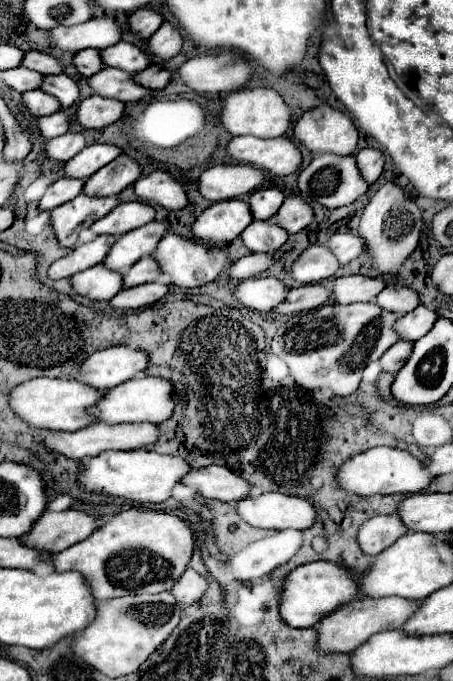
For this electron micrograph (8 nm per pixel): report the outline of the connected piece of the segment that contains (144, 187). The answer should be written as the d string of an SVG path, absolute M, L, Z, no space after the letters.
M155 170L149 176L139 178L133 184L133 192L143 202L157 202L167 210L181 210L187 206L187 196L179 182L175 182L167 172Z

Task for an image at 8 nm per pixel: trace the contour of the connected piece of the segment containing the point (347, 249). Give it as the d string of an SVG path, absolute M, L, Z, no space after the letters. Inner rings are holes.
M333 234L325 246L331 248L331 252L335 254L335 258L339 260L341 266L351 262L353 258L357 258L363 252L363 240L353 234Z

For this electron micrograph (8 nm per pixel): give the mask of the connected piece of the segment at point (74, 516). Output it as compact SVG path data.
M77 510L41 514L21 540L47 554L57 554L79 540L85 540L99 526L99 518Z

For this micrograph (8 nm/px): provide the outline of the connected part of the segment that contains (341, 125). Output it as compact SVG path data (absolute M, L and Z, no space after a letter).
M327 104L305 112L297 120L293 136L313 154L329 152L337 156L353 154L359 138L351 116Z

